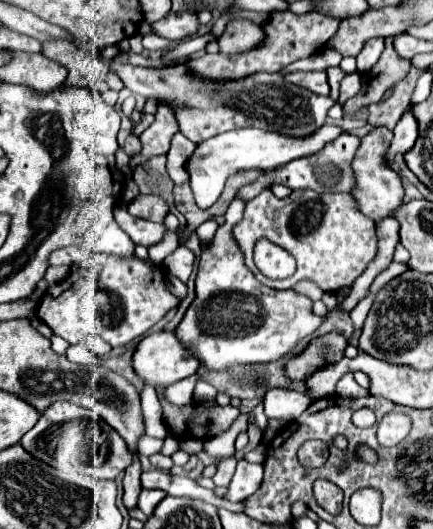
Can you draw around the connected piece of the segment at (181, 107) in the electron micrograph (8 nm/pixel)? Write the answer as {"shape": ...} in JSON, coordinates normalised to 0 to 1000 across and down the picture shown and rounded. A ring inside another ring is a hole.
{"shape":[[[261,113],[256,117],[256,129],[266,140],[275,140],[275,147],[284,151],[284,159],[312,159],[312,170],[303,174],[316,174],[335,185],[358,185],[358,189],[381,189],[381,193],[400,193],[404,208],[409,208],[409,231],[413,231],[413,250],[427,253],[441,268],[464,268],[464,265],[478,265],[487,257],[501,257],[510,250],[524,250],[524,246],[543,246],[543,242],[607,242],[607,246],[630,246],[640,253],[672,253],[677,261],[704,261],[704,253],[723,253],[723,246],[737,246],[751,227],[755,227],[755,212],[769,197],[792,198],[806,185],[824,180],[834,170],[834,146],[829,136],[815,136],[794,146],[785,159],[785,180],[774,193],[769,185],[760,181],[737,181],[737,178],[723,178],[704,166],[691,166],[681,159],[667,159],[658,155],[658,147],[649,140],[589,140],[589,144],[575,144],[575,147],[561,147],[561,151],[543,151],[543,155],[515,155],[510,163],[492,166],[492,170],[478,170],[473,178],[464,178],[455,185],[455,151],[460,147],[446,147],[436,144],[423,125],[400,125],[400,129],[372,129],[372,132],[344,132],[344,129],[307,129],[307,125],[279,125]]]}

